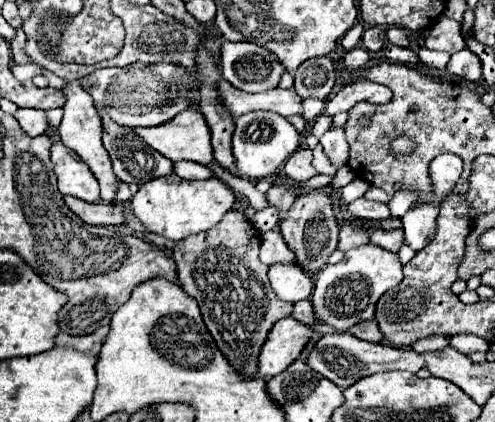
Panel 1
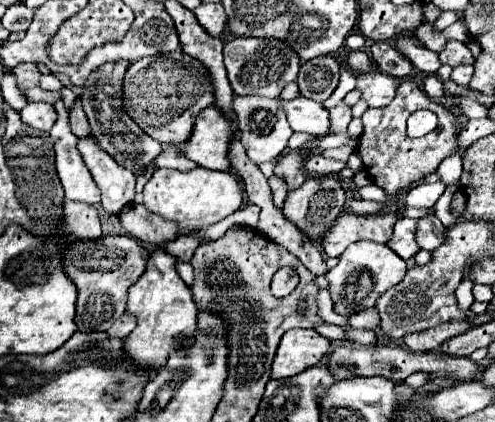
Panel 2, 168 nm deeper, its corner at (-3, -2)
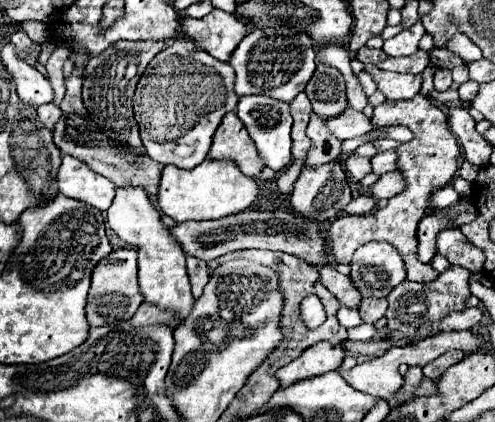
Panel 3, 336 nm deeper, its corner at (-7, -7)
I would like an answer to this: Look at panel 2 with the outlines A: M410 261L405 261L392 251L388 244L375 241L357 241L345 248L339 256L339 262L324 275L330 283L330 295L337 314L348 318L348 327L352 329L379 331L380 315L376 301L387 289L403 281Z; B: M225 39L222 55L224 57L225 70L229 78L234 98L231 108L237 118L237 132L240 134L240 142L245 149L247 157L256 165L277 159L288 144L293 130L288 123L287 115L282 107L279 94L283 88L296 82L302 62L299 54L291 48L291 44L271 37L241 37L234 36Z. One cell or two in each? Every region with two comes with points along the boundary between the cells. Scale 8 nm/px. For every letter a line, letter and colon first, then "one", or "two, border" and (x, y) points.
A: two, border (375, 306), (368, 306), (354, 311), (347, 317)
B: two, border (234, 96), (254, 94), (277, 98)

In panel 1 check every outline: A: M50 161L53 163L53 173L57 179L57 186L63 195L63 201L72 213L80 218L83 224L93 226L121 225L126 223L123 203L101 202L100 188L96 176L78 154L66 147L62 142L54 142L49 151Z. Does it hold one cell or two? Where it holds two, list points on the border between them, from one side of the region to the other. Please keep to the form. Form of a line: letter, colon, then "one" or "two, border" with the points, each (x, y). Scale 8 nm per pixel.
A: two, border (63, 195), (70, 194), (87, 202), (99, 201)

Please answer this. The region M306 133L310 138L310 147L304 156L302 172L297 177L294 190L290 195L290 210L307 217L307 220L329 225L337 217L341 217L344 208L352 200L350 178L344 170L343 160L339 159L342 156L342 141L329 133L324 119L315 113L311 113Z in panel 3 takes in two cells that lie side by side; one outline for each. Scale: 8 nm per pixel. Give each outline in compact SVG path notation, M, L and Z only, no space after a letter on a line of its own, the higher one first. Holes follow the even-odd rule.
M311 113L306 133L310 138L310 147L304 156L302 168L318 168L322 164L341 158L342 141L329 133L323 118Z
M341 159L327 162L318 168L302 168L290 195L290 210L294 211L295 214L307 217L307 220L315 220L315 222L325 225L333 223L337 217L341 217L344 208L352 200L349 180L349 175L344 170Z

